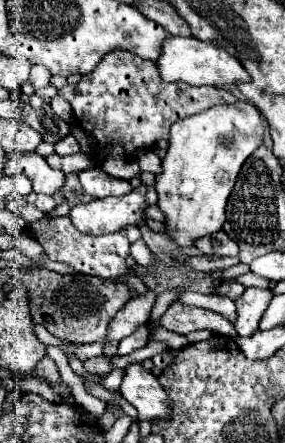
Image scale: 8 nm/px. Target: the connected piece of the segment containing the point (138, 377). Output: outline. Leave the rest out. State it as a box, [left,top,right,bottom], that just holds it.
[120,364,170,420]

